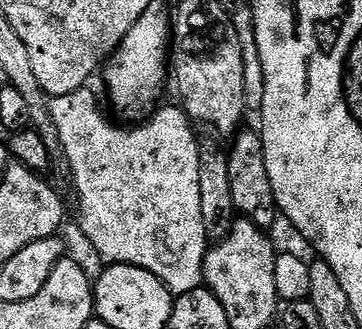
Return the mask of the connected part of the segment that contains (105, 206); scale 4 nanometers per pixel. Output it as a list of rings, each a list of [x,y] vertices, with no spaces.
[[[85,87],[78,91],[70,91],[70,95],[58,95],[47,102],[48,118],[52,120],[52,125],[56,129],[56,134],[60,140],[60,153],[68,160],[68,169],[72,172],[72,185],[76,188],[76,201],[80,204],[80,229],[84,232],[86,240],[92,244],[92,249],[108,265],[133,265],[142,267],[150,271],[150,275],[158,275],[162,283],[173,295],[179,295],[186,291],[194,291],[204,285],[204,257],[208,254],[210,242],[206,235],[206,227],[202,223],[202,194],[198,187],[198,167],[200,166],[200,155],[202,145],[196,142],[194,122],[179,104],[161,104],[147,118],[145,125],[140,125],[137,129],[119,129],[116,125],[111,125],[102,114],[96,110],[96,93],[92,87]]]

